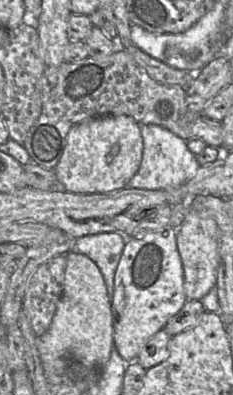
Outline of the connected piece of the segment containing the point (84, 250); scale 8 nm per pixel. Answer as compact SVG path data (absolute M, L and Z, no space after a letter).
M99 233L77 238L72 252L90 258L100 269L110 302L114 294L114 277L126 241L119 233Z

